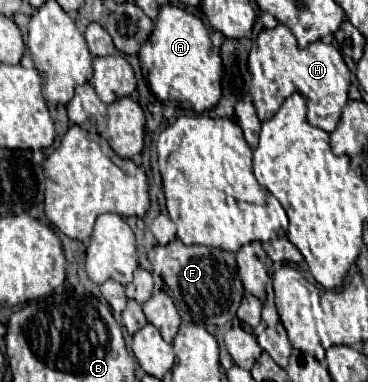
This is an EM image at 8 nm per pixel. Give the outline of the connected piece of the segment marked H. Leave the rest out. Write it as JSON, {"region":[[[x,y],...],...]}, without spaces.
{"region":[[[279,23],[275,29],[263,29],[253,42],[248,56],[248,70],[249,93],[261,121],[271,119],[281,103],[297,91],[307,101],[309,123],[327,133],[335,131],[341,111],[349,100],[351,71],[333,45],[315,41],[309,47],[299,49],[293,33]]]}

